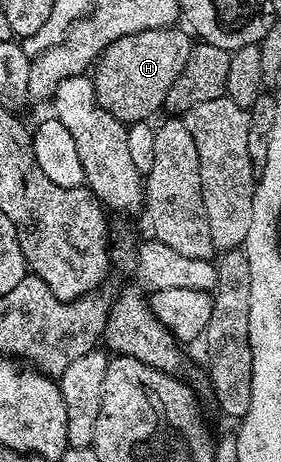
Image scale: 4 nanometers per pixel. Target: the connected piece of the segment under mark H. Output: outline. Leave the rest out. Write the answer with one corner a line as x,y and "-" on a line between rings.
178,28
136,31
116,39
102,52
93,66
92,80
96,99
108,115
123,123
146,121
165,106
168,87
184,71
192,48
191,34
185,28

